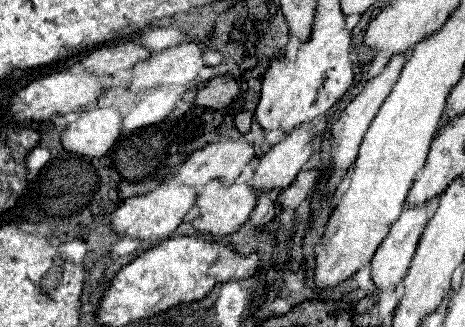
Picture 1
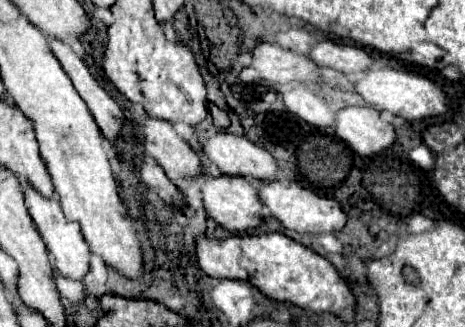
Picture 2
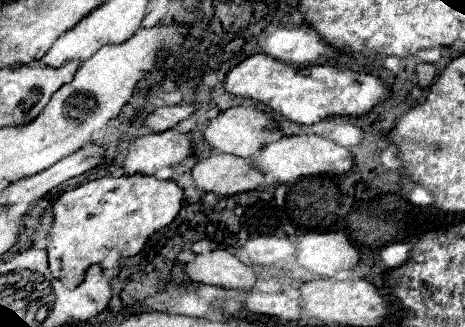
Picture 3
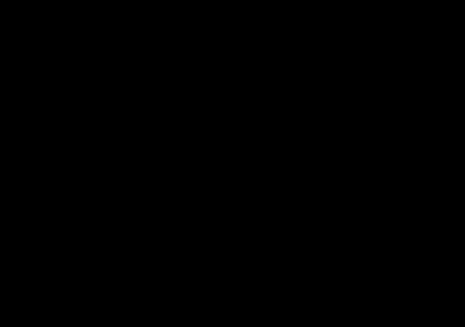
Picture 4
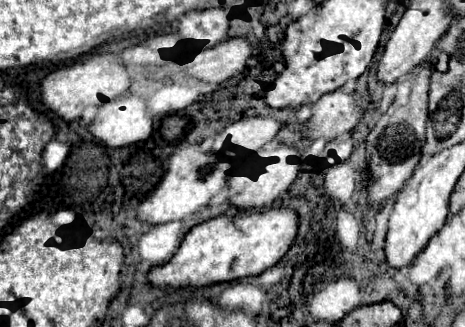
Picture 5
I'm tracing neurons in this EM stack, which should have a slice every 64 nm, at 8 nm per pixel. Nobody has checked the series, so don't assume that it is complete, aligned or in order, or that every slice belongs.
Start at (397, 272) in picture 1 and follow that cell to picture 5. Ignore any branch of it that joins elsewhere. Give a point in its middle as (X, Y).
(422, 206)

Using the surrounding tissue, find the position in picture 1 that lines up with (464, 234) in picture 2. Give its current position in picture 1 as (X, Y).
(0, 234)

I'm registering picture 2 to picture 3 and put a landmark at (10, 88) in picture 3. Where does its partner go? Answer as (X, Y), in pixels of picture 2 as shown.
(0, 130)

